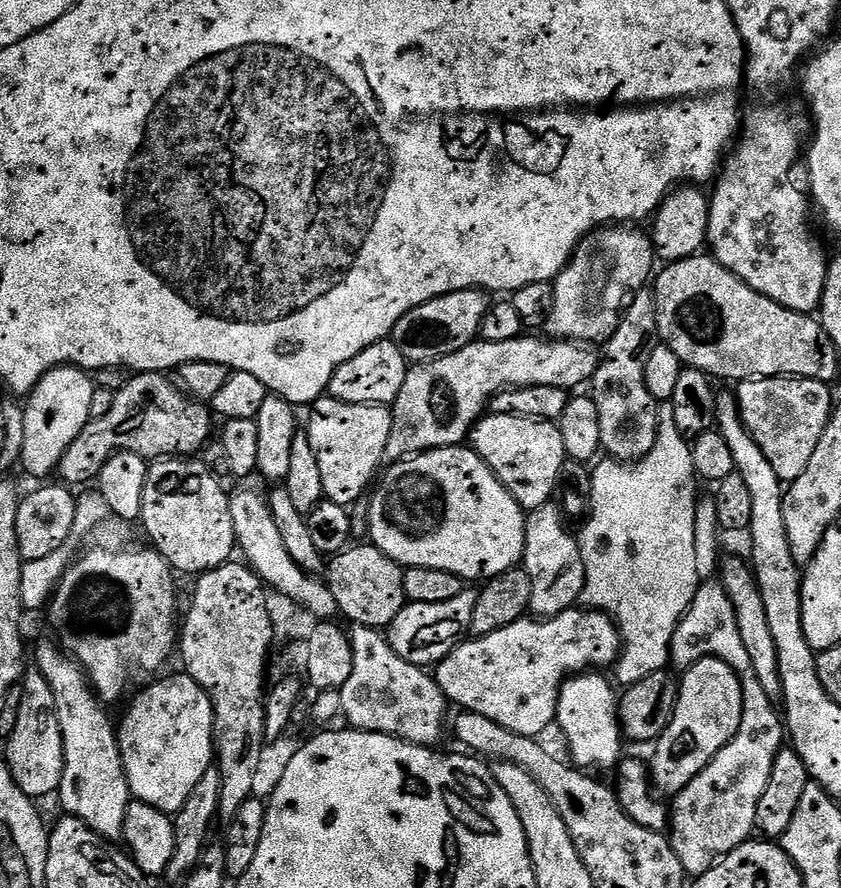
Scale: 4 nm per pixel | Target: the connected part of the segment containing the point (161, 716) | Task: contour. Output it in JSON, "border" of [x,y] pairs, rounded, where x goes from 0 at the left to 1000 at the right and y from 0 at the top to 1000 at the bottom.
{"border":[[[222,758],[171,776],[141,812],[139,829],[153,893],[200,918],[208,918],[245,867],[253,861],[253,796],[249,784]]]}

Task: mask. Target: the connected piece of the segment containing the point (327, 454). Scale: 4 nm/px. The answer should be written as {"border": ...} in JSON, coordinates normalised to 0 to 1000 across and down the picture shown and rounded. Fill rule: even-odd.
{"border":[[[386,444],[370,456],[369,464],[371,470],[366,473],[364,490],[369,493],[369,502],[373,502],[373,512],[383,529],[385,557],[403,568],[419,570],[433,553],[439,553],[458,521],[459,498],[464,498],[466,479],[465,458],[455,455],[413,455]]]}

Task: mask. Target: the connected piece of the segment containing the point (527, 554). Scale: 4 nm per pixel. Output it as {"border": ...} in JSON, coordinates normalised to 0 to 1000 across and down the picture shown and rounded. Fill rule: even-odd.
{"border":[[[653,565],[631,573],[623,587],[625,610],[621,639],[630,646],[630,689],[634,695],[650,696],[686,684],[694,663],[694,634],[690,609],[675,600],[677,591],[660,566]]]}

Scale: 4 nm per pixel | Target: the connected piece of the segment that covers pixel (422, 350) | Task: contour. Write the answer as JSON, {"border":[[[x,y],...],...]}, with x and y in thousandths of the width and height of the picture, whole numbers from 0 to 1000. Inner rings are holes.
{"border":[[[568,325],[545,327],[526,336],[516,336],[473,358],[465,382],[490,410],[505,410],[522,401],[540,399],[549,390],[561,386],[571,376],[573,358],[583,346],[581,330]]]}

